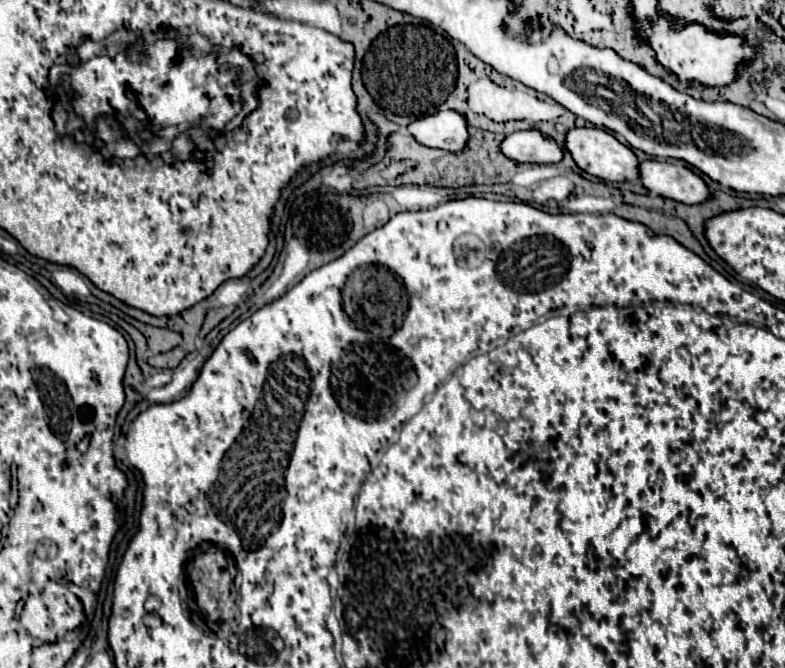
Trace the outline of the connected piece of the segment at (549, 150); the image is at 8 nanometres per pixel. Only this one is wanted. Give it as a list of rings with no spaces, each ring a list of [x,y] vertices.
[[[538,130],[514,132],[506,136],[500,144],[502,154],[516,162],[534,162],[534,164],[556,164],[562,160],[562,148],[546,134]]]

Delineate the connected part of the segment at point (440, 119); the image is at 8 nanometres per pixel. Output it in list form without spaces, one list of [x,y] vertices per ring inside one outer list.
[[[444,110],[412,122],[410,134],[424,146],[460,152],[468,144],[468,122],[464,114]]]

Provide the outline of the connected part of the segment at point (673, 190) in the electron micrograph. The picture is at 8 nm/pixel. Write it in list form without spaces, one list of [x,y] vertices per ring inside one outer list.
[[[642,162],[640,178],[652,194],[682,204],[700,204],[712,198],[706,182],[682,162]]]

